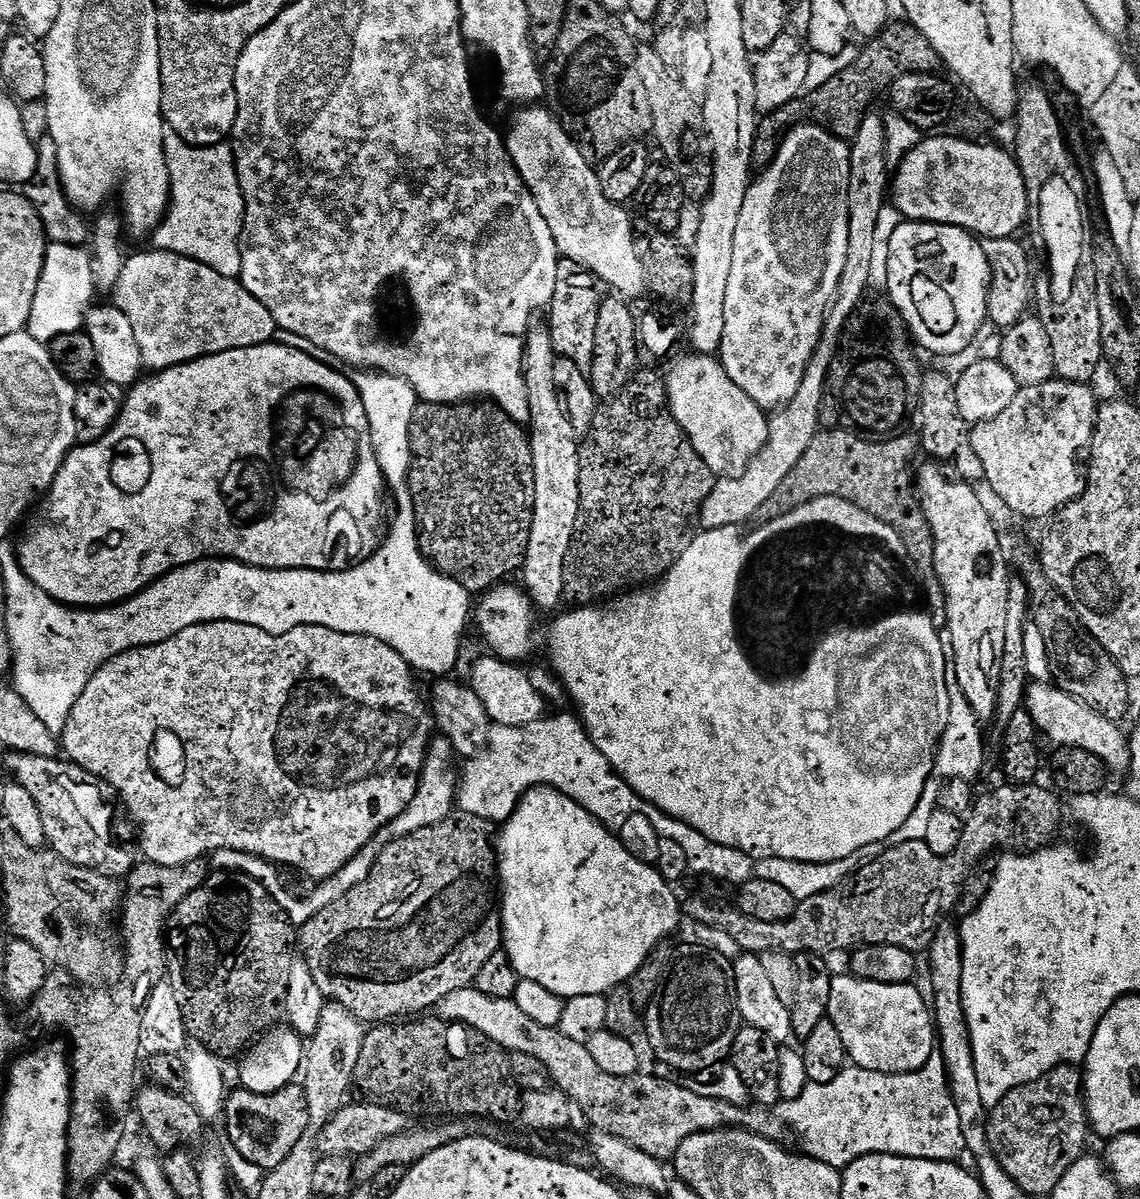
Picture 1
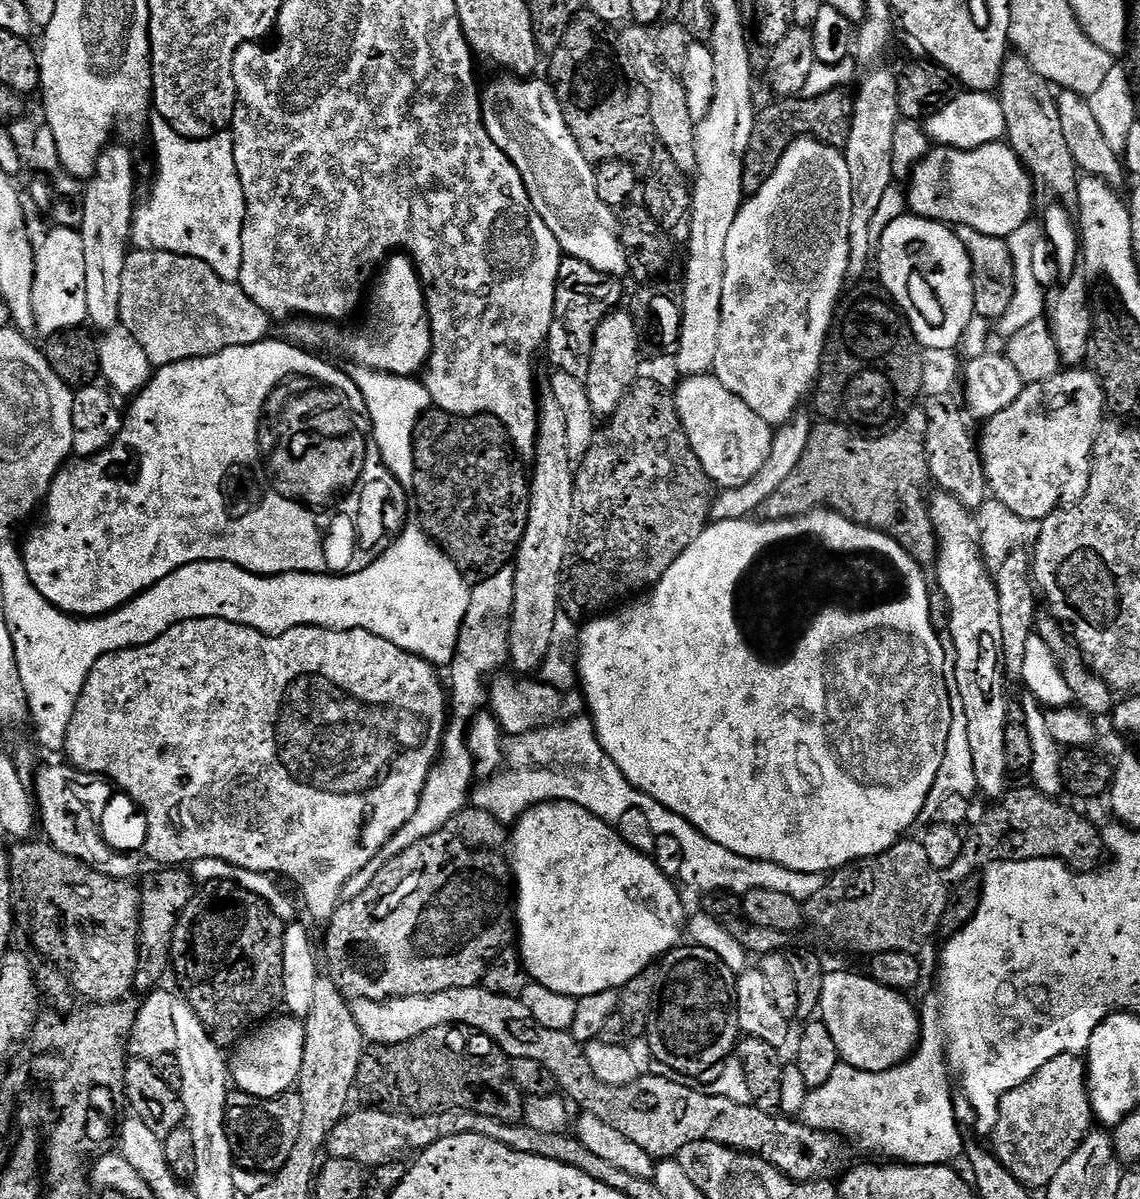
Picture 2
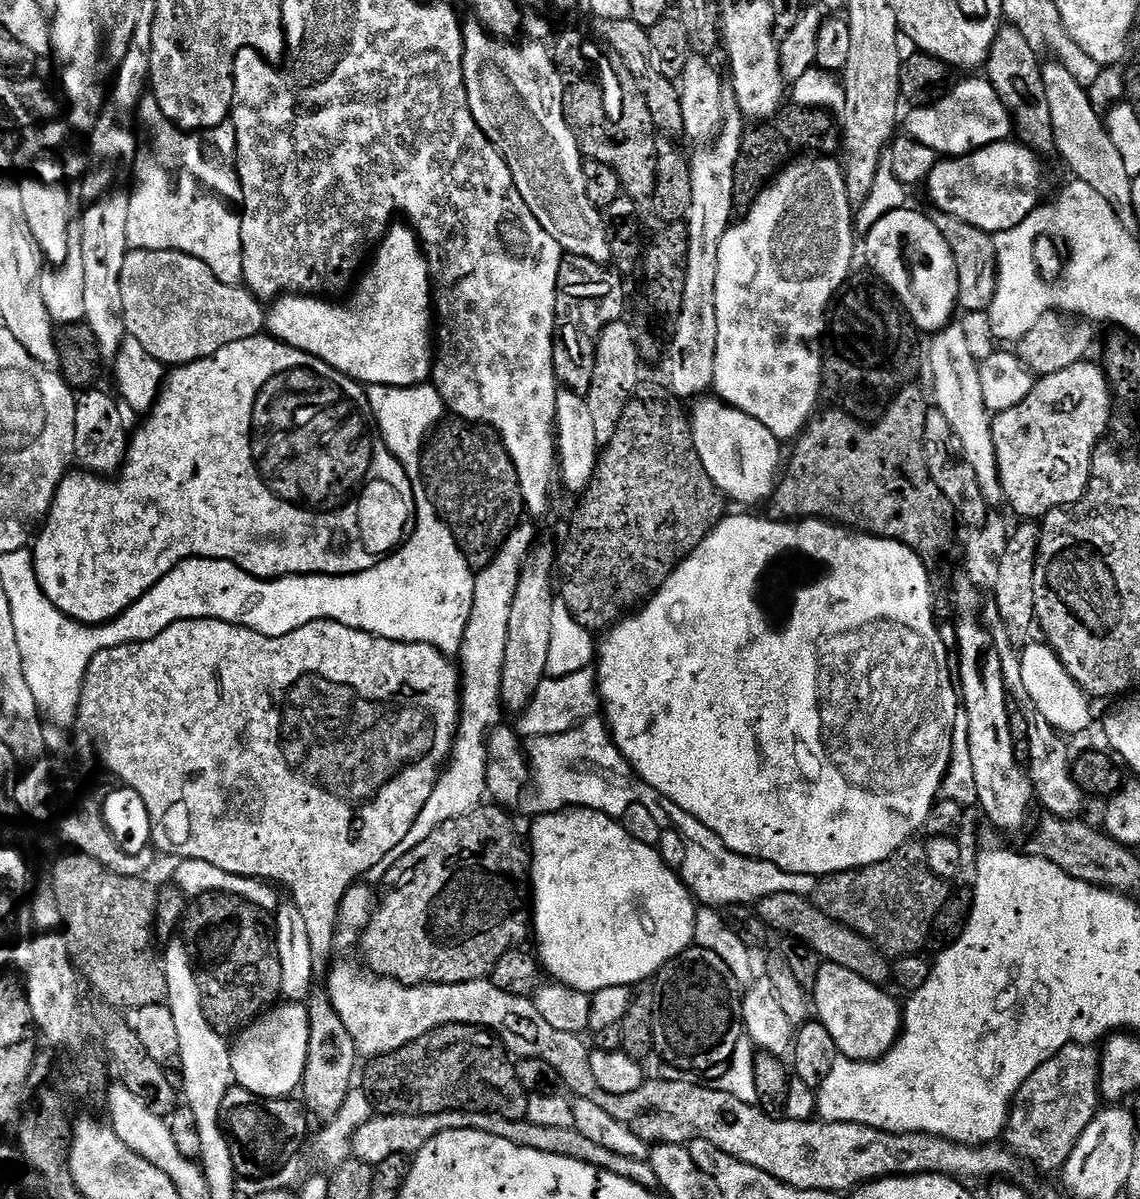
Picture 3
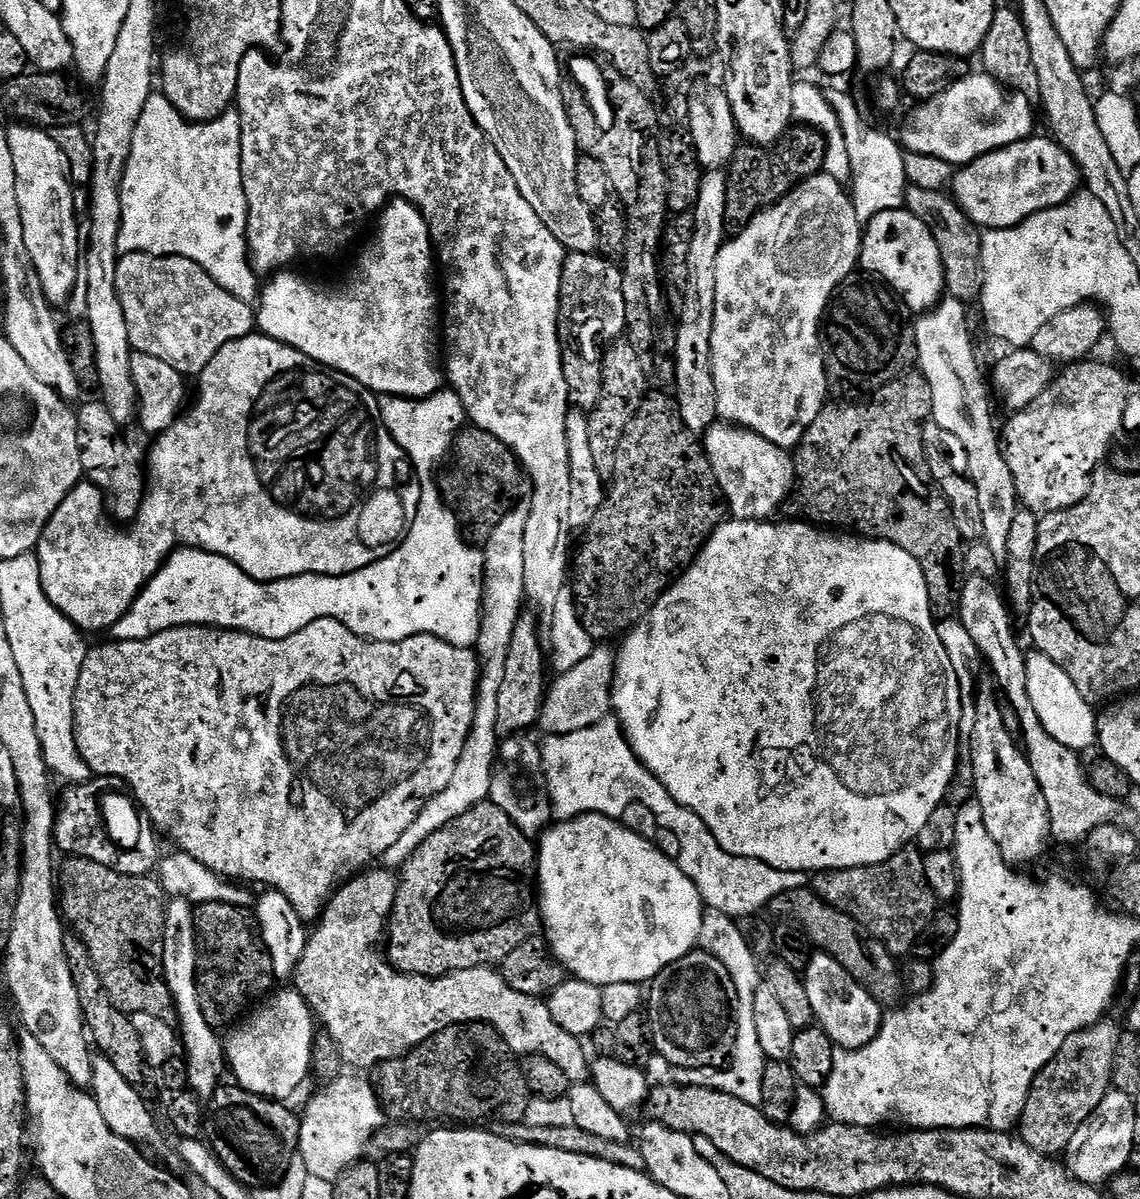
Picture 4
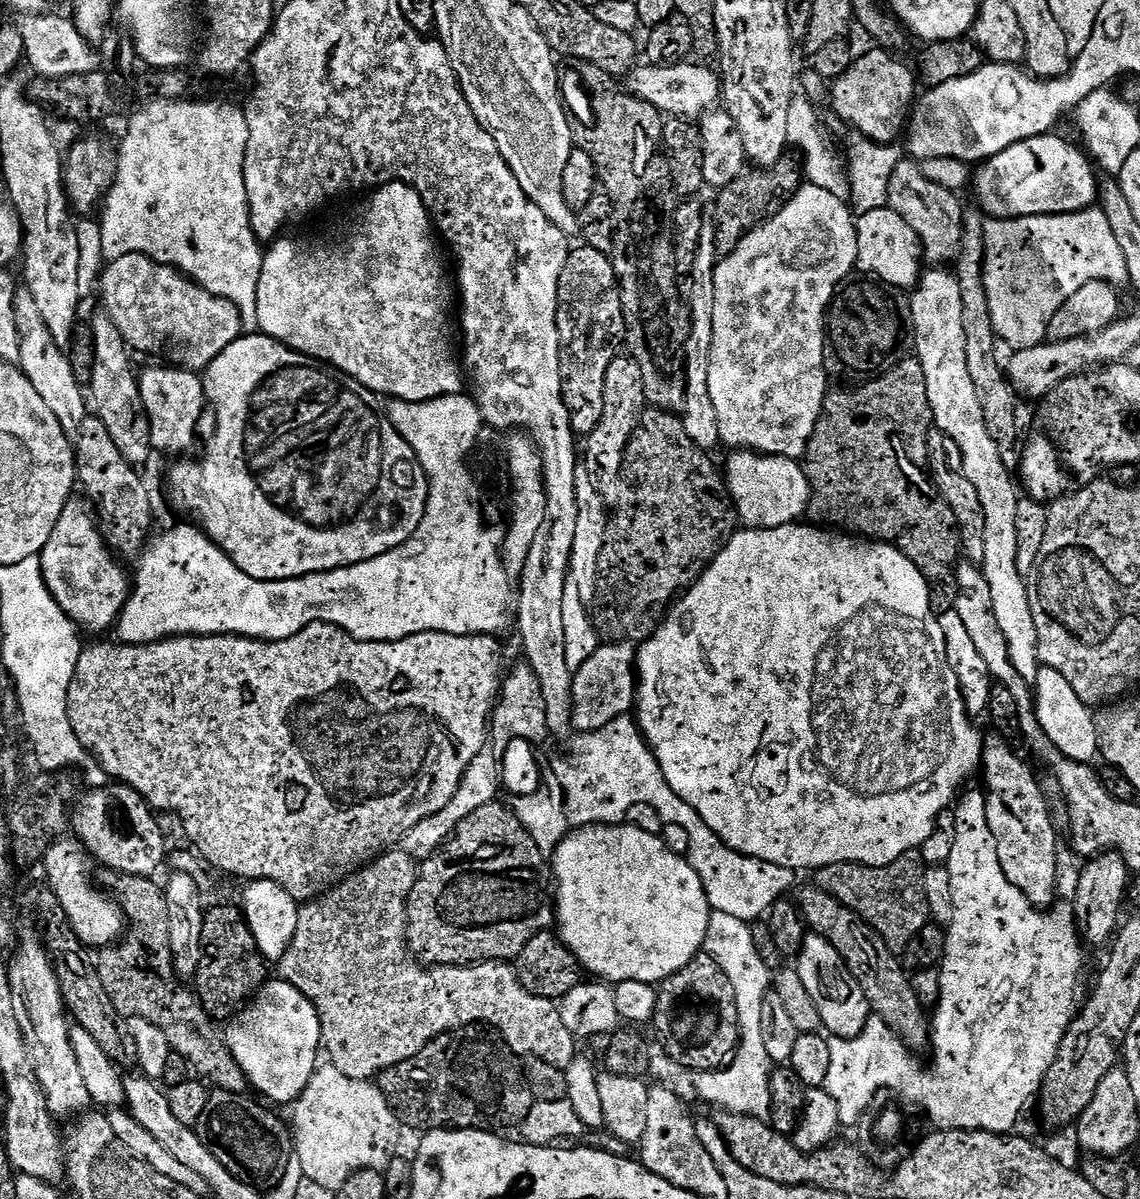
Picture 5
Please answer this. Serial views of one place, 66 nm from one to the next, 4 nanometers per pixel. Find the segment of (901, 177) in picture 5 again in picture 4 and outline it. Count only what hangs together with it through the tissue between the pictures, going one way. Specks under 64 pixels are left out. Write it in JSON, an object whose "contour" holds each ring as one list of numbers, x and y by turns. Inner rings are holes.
{"contour":[[909,187,906,192,906,208,917,216,934,234,944,267,944,283,947,291,957,300,975,301,982,287,982,269,980,266,981,229,973,224,966,213,956,205,947,191,935,192]]}

